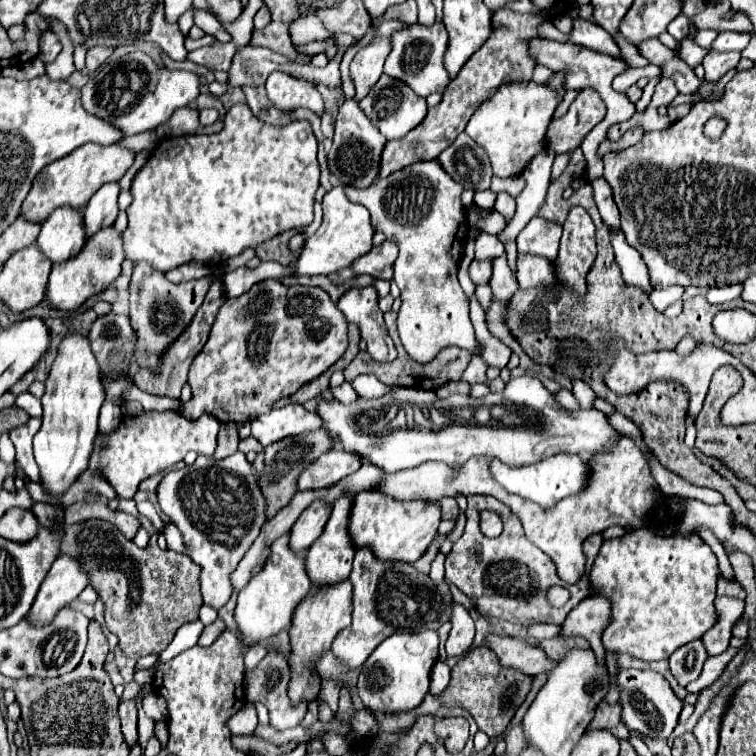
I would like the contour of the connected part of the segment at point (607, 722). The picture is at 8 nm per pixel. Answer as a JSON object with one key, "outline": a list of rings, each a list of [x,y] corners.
{"outline":[[[601,702],[593,716],[593,724],[589,724],[589,730],[609,730],[617,738],[623,738],[623,740],[629,738],[629,730],[621,722],[621,706],[619,704]]]}

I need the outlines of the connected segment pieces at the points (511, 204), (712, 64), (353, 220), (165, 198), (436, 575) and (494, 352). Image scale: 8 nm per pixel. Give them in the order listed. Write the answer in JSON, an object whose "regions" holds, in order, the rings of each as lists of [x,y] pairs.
{"regions":[[[[499,192],[497,200],[495,200],[495,210],[499,214],[503,214],[507,220],[511,220],[515,214],[515,198],[507,192]]],[[[711,50],[703,58],[703,68],[705,68],[705,80],[719,80],[723,74],[733,70],[741,60],[739,52],[715,52]]],[[[335,186],[333,190],[329,190],[323,198],[323,222],[319,226],[319,230],[309,236],[303,244],[301,254],[295,258],[293,262],[293,276],[315,276],[315,274],[331,274],[337,272],[341,268],[347,268],[355,258],[359,258],[361,254],[367,254],[371,250],[371,238],[373,238],[373,226],[369,222],[369,210],[361,204],[353,204],[347,196],[343,186]]],[[[235,104],[227,116],[225,116],[225,126],[219,134],[195,134],[195,136],[179,136],[179,138],[165,138],[161,140],[155,150],[151,152],[147,164],[137,172],[137,176],[133,178],[131,184],[131,196],[133,202],[127,208],[127,216],[129,216],[129,226],[123,232],[123,248],[125,248],[125,256],[133,262],[137,260],[145,260],[149,262],[153,268],[159,268],[161,272],[167,272],[171,268],[177,268],[181,264],[187,262],[213,262],[213,264],[225,264],[231,256],[241,254],[245,248],[249,246],[257,246],[285,230],[291,228],[303,228],[309,226],[313,220],[313,202],[315,202],[315,190],[319,186],[320,167],[317,164],[317,140],[315,134],[311,130],[311,124],[305,120],[295,120],[287,126],[269,126],[261,120],[257,120],[247,104]]],[[[439,552],[439,554],[435,556],[435,560],[431,562],[431,572],[429,572],[429,578],[431,578],[433,582],[437,582],[437,584],[445,582],[445,574],[443,574],[443,562],[445,562],[445,554],[443,554],[443,552]]],[[[473,296],[469,302],[471,308],[471,322],[475,326],[475,338],[477,338],[477,346],[479,346],[479,356],[495,368],[505,368],[511,356],[511,348],[507,344],[503,344],[497,336],[493,336],[487,328],[487,320],[485,320],[485,312],[479,306],[477,298]]]]}

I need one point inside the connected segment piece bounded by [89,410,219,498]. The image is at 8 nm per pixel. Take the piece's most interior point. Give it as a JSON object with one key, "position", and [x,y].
{"position":[143,446]}

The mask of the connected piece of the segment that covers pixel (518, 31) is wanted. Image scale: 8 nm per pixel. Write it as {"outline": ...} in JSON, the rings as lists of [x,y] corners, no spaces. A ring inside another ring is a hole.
{"outline":[[[559,2],[557,8],[553,8],[547,14],[517,14],[513,10],[497,10],[493,14],[493,34],[463,64],[457,78],[451,80],[451,84],[445,88],[441,104],[435,108],[429,108],[429,114],[417,128],[413,128],[413,132],[409,132],[407,136],[403,136],[399,140],[391,140],[385,144],[385,150],[381,154],[379,178],[385,178],[413,162],[437,158],[465,130],[465,124],[469,122],[469,118],[477,110],[477,106],[481,102],[485,102],[487,98],[491,98],[501,84],[531,80],[535,60],[529,58],[529,54],[527,54],[527,42],[531,38],[537,38],[537,26],[543,20],[551,20],[553,16],[561,14],[563,10],[565,10],[563,2]]]}

